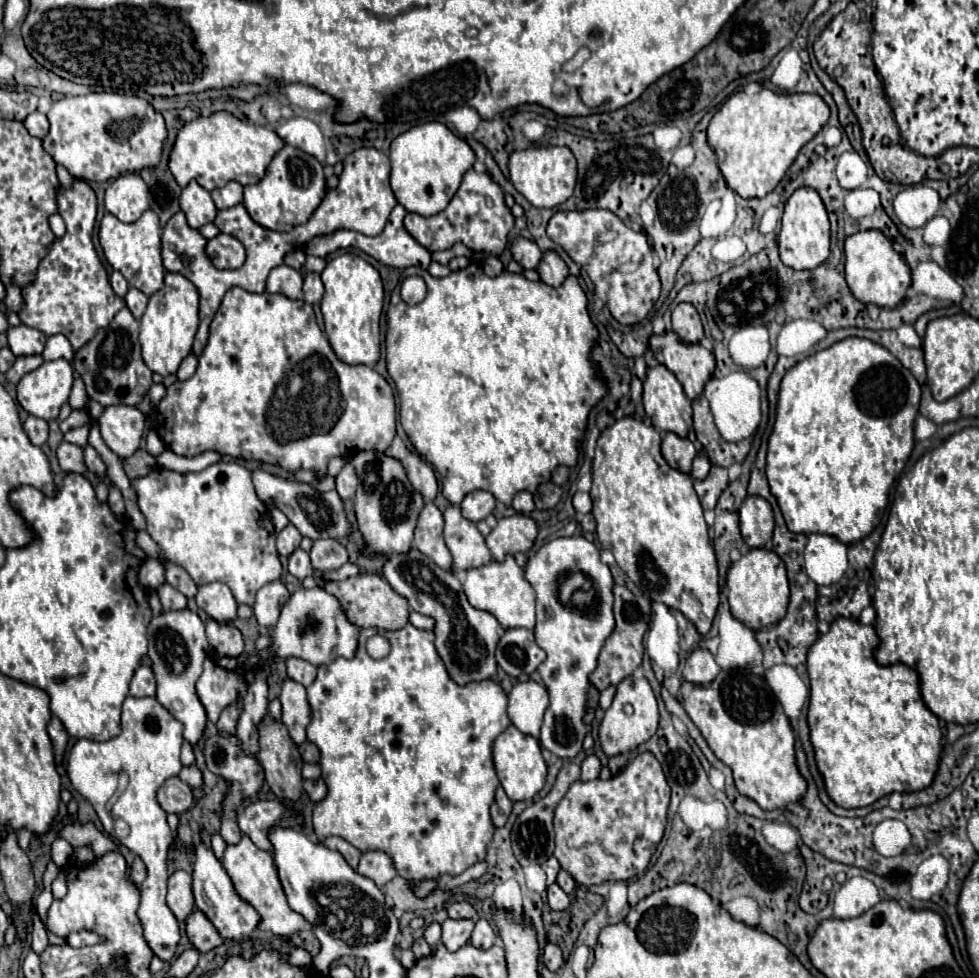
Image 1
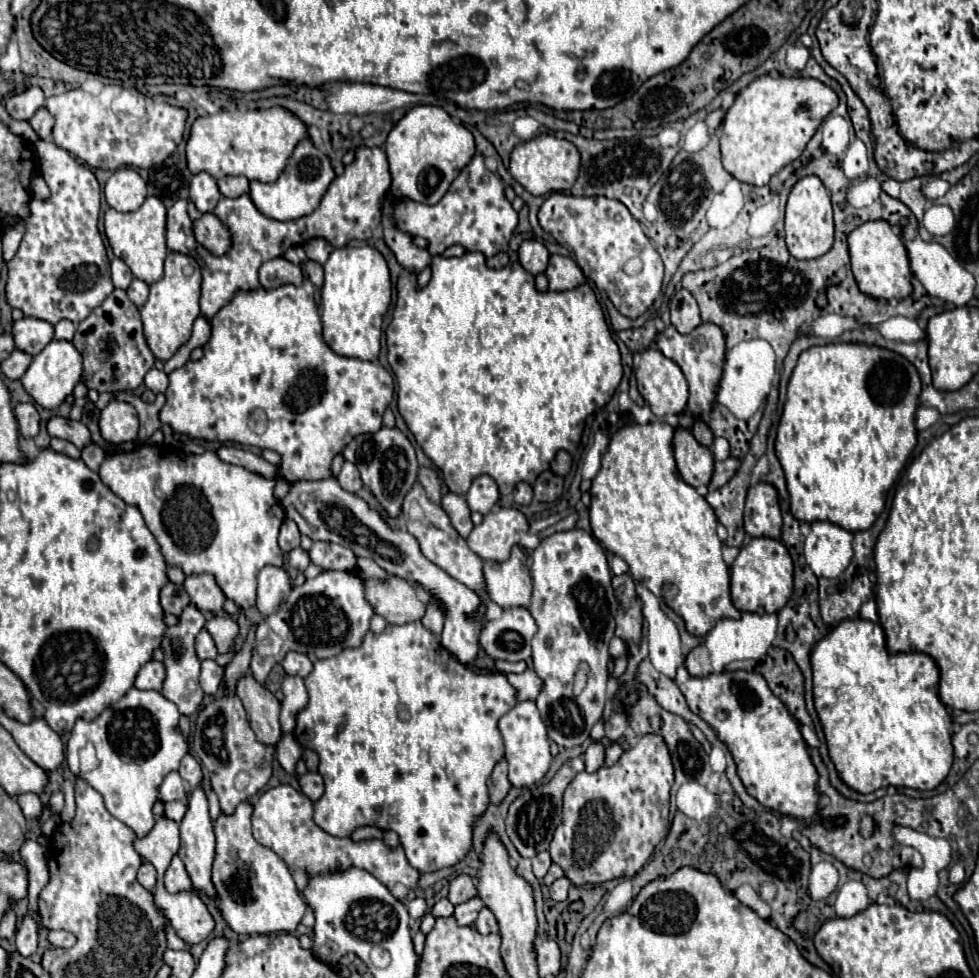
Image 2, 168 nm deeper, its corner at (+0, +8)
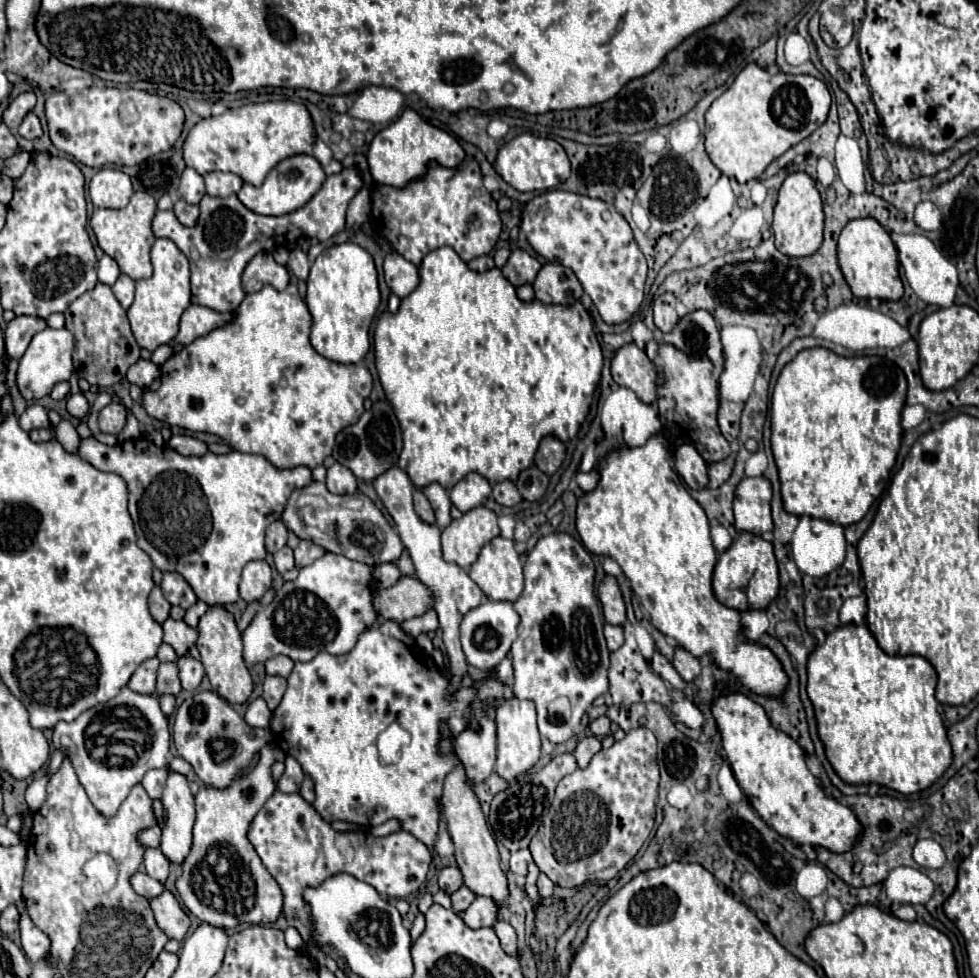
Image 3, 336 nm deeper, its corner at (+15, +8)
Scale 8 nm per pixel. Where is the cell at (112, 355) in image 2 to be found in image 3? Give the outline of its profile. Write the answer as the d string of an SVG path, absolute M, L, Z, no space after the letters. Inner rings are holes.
M97 283L95 289L77 297L65 311L65 327L75 337L73 365L79 379L87 379L101 389L119 383L127 369L139 361L139 347L133 339L125 309L117 303L113 291L105 283Z

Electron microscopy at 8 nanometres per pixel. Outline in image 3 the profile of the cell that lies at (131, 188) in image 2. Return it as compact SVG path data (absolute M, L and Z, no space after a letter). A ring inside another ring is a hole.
M101 169L89 183L89 197L95 207L123 209L131 195L131 179L119 169Z

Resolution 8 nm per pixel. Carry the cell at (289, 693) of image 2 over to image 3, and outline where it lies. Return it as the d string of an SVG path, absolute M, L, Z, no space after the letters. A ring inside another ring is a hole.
M265 677L263 699L267 701L267 707L271 711L281 703L285 689L287 689L287 679L285 677Z

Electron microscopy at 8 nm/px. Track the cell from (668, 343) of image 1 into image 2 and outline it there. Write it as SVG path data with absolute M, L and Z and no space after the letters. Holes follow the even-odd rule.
M702 323L698 325L692 333L688 335L682 335L678 333L672 325L658 335L656 339L656 345L658 349L672 361L676 361L688 381L688 393L690 393L690 399L688 399L688 405L686 405L686 411L694 415L694 419L702 419L702 415L708 415L712 413L712 407L714 407L714 401L716 401L716 389L718 389L718 383L720 383L720 375L722 375L722 369L724 369L724 355L726 355L726 341L724 341L724 331L720 327L716 327L714 323Z

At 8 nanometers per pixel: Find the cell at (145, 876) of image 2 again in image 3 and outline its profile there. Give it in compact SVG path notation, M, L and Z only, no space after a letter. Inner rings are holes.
M137 871L133 877L131 877L131 887L135 893L139 893L141 897L145 899L153 899L157 897L165 887L161 883L157 883L155 879L151 879L147 873L143 871Z

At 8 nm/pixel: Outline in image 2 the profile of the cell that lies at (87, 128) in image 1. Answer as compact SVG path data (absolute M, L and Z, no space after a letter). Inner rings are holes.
M106 85L98 95L72 89L46 99L46 107L56 119L52 129L54 143L86 165L110 171L116 171L118 167L140 169L160 165L180 145L188 119L184 107L154 103L140 93L116 85Z

